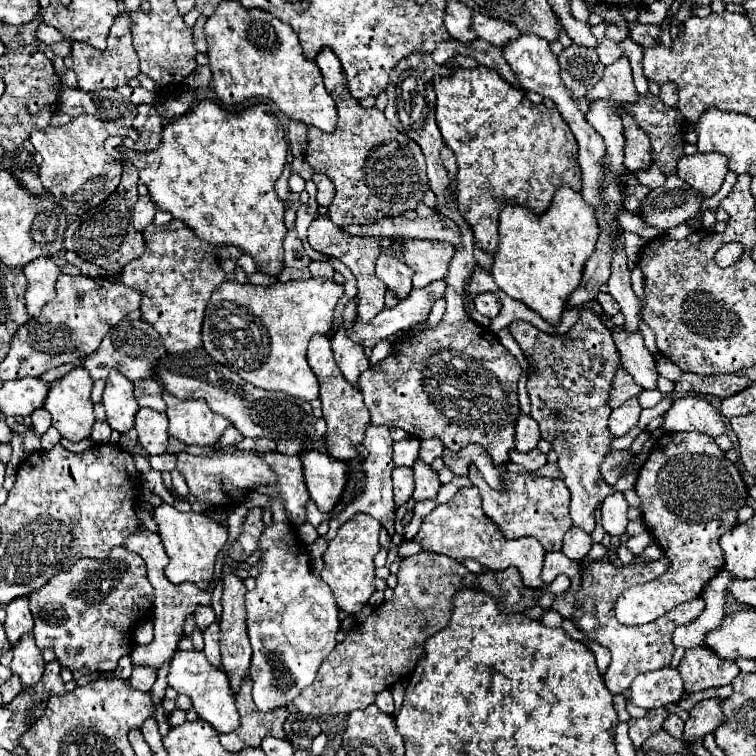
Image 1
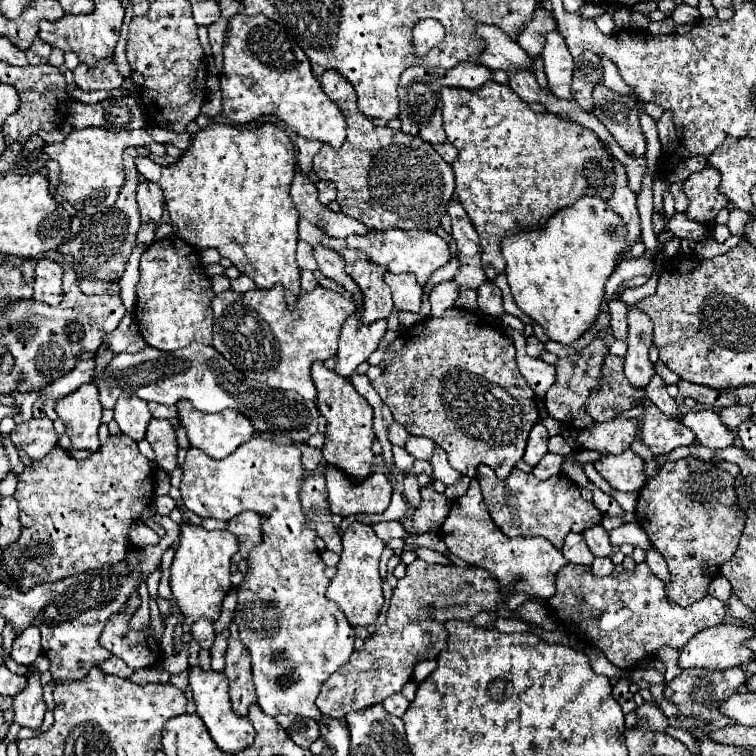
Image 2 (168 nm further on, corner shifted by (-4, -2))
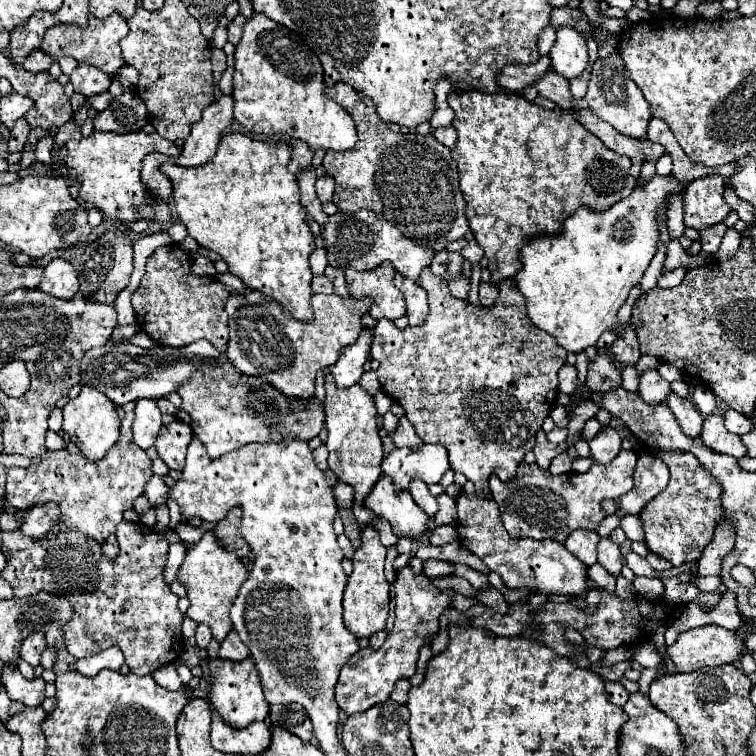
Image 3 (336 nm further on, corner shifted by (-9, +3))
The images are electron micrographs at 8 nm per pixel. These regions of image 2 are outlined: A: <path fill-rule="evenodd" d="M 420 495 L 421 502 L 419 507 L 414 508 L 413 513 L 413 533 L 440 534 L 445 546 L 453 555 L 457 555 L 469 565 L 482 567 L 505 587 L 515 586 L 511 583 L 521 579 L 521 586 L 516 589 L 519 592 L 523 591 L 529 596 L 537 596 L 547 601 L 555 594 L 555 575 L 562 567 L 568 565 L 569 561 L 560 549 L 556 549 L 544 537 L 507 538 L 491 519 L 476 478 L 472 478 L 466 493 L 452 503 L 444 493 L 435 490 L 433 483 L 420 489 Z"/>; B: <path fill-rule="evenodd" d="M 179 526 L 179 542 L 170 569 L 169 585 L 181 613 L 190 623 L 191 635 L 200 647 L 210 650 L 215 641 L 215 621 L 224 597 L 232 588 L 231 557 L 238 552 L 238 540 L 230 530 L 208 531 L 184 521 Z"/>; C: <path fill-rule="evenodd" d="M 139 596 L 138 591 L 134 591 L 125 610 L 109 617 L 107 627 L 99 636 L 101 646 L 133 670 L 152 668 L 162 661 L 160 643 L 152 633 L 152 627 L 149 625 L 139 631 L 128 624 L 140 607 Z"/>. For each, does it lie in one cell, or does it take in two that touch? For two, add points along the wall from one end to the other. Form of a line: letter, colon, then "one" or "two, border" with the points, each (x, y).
A: two, border (451, 503), (440, 525), (440, 533)
B: two, border (214, 622), (210, 618), (203, 616), (190, 623)
C: one

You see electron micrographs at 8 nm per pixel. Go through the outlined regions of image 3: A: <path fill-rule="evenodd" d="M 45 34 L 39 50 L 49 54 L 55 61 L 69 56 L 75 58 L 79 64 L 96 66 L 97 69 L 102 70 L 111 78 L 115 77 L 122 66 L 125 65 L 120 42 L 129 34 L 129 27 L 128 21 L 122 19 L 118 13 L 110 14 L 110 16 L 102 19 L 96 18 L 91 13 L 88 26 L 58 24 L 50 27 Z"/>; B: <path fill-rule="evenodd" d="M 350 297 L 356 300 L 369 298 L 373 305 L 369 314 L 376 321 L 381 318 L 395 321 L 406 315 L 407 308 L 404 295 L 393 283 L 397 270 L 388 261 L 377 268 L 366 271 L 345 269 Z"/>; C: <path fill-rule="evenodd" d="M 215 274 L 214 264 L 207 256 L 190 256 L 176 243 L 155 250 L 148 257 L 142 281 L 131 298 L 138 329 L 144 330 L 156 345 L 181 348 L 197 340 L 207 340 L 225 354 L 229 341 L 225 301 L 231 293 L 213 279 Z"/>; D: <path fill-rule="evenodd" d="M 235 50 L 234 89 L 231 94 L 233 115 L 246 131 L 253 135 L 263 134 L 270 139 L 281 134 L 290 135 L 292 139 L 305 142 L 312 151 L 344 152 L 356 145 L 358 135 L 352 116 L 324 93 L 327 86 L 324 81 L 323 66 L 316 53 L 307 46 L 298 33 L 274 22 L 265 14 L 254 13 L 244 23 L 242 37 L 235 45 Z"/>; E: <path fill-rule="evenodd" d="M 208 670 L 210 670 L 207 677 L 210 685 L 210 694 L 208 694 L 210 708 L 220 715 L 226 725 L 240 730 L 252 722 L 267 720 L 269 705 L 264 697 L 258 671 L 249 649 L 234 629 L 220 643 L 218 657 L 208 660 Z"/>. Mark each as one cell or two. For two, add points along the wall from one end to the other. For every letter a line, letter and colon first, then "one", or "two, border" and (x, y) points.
A: one
B: one
C: two, border (193, 256), (190, 260), (190, 271), (196, 275), (212, 277)
D: one
E: two, border (218, 657), (232, 660), (250, 657)

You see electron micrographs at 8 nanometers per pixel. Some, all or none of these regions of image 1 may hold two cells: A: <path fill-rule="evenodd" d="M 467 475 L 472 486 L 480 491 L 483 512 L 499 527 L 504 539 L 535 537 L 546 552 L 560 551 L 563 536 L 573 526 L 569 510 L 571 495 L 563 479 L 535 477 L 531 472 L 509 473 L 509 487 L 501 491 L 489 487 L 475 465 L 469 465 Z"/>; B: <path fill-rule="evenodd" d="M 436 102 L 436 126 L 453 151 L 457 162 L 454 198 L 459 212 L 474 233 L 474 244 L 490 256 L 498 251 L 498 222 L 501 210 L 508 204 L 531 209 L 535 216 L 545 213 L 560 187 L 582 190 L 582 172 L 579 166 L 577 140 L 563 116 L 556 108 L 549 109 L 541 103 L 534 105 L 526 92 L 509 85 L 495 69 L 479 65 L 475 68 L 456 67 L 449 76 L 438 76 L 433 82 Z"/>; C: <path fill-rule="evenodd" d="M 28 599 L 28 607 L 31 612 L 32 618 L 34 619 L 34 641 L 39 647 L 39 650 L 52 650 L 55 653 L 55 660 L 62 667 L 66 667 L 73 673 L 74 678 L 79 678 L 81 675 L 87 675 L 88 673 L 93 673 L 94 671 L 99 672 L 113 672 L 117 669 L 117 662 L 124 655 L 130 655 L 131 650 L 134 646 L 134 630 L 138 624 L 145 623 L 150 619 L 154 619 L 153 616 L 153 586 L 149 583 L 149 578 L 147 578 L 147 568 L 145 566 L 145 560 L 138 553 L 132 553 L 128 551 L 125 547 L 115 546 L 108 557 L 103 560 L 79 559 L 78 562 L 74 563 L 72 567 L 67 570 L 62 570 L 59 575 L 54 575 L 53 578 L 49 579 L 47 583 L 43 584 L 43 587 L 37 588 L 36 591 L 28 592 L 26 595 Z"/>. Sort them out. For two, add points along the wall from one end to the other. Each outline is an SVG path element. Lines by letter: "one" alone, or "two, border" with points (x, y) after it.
A: one
B: one
C: one

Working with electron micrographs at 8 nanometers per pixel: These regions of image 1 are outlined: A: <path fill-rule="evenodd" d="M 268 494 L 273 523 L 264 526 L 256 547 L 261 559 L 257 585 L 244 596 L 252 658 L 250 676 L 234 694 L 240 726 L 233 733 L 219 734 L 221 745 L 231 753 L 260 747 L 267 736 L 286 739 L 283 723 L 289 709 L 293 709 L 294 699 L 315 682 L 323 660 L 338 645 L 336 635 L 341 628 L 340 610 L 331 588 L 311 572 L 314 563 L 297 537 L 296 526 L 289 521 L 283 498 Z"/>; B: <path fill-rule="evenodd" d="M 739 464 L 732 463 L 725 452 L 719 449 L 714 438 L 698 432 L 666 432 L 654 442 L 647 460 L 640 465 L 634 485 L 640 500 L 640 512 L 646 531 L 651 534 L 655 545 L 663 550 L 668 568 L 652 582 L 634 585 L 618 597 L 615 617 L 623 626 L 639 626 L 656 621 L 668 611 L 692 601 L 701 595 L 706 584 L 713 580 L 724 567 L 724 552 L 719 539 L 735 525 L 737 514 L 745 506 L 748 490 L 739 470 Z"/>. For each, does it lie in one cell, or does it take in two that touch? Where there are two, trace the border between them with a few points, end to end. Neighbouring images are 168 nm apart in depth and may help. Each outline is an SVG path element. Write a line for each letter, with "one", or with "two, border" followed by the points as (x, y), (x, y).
A: two, border (249, 677), (252, 701), (261, 711), (270, 711), (282, 707), (288, 709)
B: one

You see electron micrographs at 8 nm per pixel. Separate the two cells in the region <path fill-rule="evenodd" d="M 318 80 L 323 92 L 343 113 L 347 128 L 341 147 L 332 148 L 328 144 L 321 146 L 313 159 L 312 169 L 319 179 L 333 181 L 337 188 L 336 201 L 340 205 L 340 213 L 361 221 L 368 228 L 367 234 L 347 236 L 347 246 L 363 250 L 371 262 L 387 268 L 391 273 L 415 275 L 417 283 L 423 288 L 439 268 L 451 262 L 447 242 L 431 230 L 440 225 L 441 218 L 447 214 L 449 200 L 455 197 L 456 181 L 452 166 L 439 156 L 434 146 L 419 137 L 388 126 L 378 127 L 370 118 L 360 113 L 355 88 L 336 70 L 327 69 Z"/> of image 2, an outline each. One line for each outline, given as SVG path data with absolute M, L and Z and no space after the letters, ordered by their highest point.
M327 69L318 80L321 82L323 92L343 113L347 124L343 145L332 148L324 144L312 162L315 175L319 179L333 181L337 188L336 201L340 205L340 213L361 221L368 230L397 228L431 231L439 226L441 218L447 214L449 200L455 197L456 181L452 166L439 156L434 146L419 137L402 133L401 130L390 129L388 126L378 127L370 118L360 113L355 88L336 70Z
M385 229L368 230L367 234L346 237L346 243L351 249L361 249L367 257L378 266L387 268L394 274L413 274L417 283L423 288L431 276L439 268L451 262L451 251L443 237L431 231Z

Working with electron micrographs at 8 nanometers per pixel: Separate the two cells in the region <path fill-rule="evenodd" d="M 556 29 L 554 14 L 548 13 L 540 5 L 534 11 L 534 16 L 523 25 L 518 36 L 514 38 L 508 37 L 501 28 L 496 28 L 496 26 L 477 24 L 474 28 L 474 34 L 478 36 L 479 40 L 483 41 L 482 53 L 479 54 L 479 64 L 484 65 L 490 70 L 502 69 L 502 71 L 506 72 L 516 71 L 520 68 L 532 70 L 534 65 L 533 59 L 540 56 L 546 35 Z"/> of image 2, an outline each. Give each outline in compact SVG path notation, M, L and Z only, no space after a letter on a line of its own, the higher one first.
M539 5L534 16L523 25L514 40L530 59L535 59L541 54L546 35L556 29L554 14Z
M477 24L474 34L483 41L479 64L490 70L502 69L506 72L516 71L520 68L533 69L533 59L530 59L514 38L508 37L501 28L488 24Z

